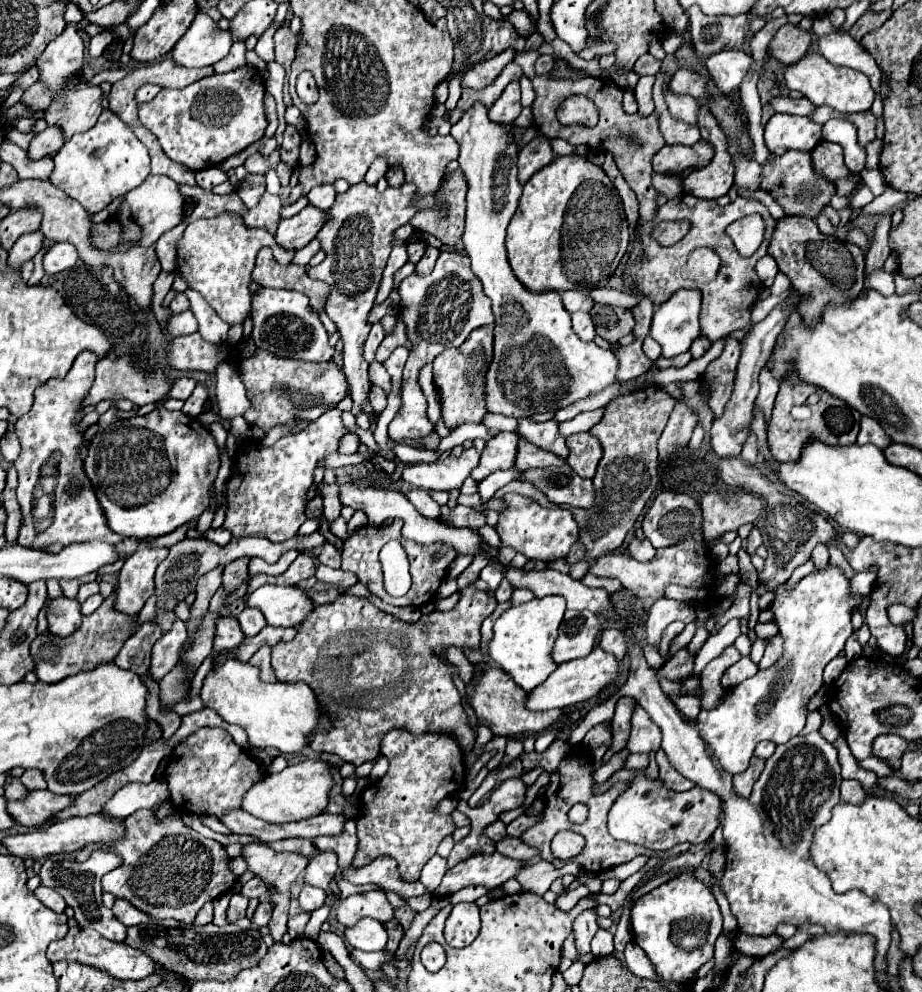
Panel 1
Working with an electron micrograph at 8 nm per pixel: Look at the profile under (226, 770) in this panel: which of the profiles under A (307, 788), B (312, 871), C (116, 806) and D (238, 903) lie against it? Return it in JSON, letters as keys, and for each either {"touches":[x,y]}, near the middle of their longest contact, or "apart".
{"A":{"touches":[249,787]},"B":"apart","C":{"touches":[167,786]},"D":"apart"}

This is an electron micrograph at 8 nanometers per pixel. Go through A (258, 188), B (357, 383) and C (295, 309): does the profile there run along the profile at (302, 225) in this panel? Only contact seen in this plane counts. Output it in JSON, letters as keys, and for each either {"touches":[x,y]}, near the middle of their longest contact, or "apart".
{"A":"apart","B":{"touches":[322,224]},"C":"apart"}

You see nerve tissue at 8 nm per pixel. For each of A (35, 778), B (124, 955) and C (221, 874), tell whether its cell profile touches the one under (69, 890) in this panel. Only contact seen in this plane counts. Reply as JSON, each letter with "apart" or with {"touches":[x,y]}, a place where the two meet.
{"A":"apart","B":{"touches":[100,934]},"C":{"touches":[111,869]}}

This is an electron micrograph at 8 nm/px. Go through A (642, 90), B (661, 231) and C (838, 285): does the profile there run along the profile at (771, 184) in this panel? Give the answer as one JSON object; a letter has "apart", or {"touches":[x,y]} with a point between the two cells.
{"A":"apart","B":"apart","C":{"touches":[802,216]}}

